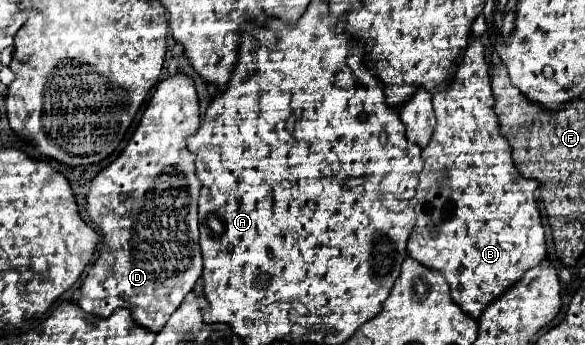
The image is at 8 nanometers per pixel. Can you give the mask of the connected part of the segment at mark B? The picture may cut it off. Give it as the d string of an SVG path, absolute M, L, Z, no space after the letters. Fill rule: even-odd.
M474 40L462 64L456 70L454 82L434 94L436 128L430 144L422 150L424 170L416 188L416 226L408 240L408 256L430 270L440 270L450 286L450 298L474 320L480 318L488 302L502 296L510 286L520 282L524 274L546 258L544 226L536 202L536 180L520 176L512 162L512 148L500 134L500 124L494 114L494 96L490 90L490 66L484 60L484 46Z

